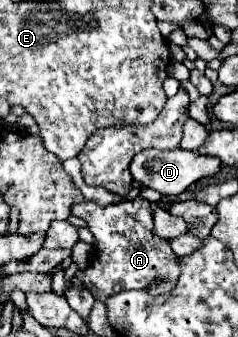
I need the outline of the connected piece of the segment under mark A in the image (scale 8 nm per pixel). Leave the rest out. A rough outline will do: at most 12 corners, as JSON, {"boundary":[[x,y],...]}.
{"boundary":[[83,200],[97,240],[77,278],[105,302],[155,280],[167,294],[179,276],[167,240],[151,232],[149,202]]}

